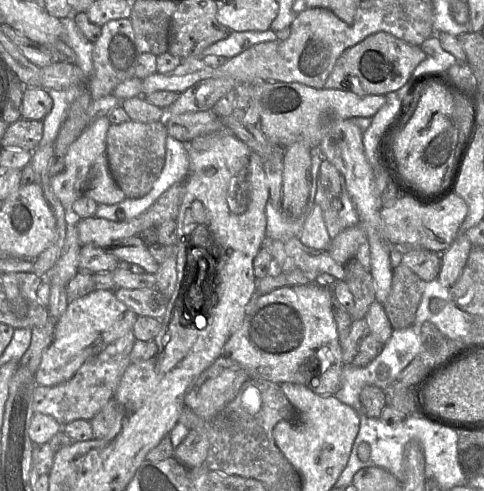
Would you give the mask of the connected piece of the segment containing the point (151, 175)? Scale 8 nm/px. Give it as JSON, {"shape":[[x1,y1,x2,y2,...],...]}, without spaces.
{"shape":[[131,120,109,127,106,141,109,170,126,198,139,199,151,191,164,168,167,138,166,126,161,122,139,123]]}

